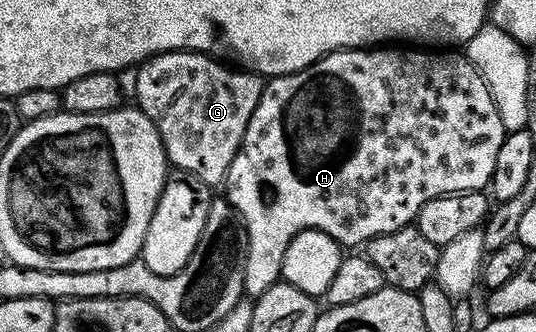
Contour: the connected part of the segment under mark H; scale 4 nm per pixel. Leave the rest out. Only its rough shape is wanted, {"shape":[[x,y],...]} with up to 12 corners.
{"shape":[[459,51],[270,78],[229,167],[244,294],[320,229],[362,246],[486,190],[504,136]]}

